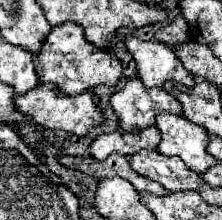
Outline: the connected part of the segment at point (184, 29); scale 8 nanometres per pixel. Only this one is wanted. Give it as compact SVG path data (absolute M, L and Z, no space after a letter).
M177 18L173 24L169 26L163 26L155 38L163 44L169 44L169 46L177 46L181 42L189 42L189 26L183 18Z

